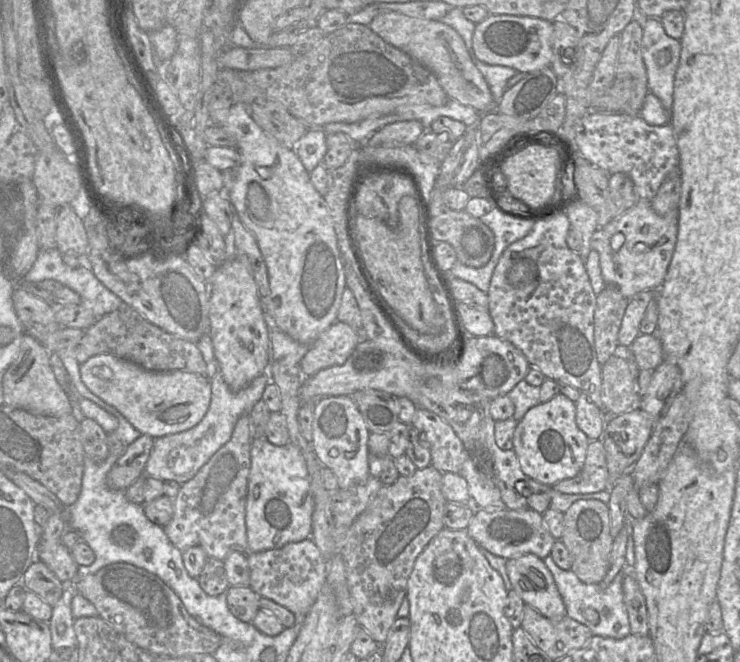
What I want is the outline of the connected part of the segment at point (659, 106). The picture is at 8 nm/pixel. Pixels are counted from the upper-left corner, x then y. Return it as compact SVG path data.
M645 18L642 20L642 26L642 56L647 72L649 93L644 98L639 115L653 126L671 125L674 80L681 55L681 43L680 40L666 34L660 19Z

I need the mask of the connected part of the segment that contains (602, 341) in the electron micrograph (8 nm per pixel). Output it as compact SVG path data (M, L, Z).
M605 285L596 297L594 312L594 345L602 366L614 354L618 333L629 299L616 286Z

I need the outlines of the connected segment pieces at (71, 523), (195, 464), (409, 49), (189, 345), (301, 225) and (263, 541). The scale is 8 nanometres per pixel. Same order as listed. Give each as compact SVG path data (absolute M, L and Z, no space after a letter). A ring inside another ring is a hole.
M110 453L106 459L104 459L103 461L100 461L100 462L96 462L96 461L90 459L89 457L86 457L86 456L84 458L84 471L83 471L83 477L82 477L81 491L80 491L80 494L79 494L76 502L67 509L67 526L68 526L69 530L74 530L75 532L77 532L79 534L81 540L86 542L90 546L90 548L92 549L92 551L95 554L95 561L90 566L79 565L78 570L77 570L77 575L71 580L70 583L64 583L66 586L74 586L74 590L75 590L75 584L79 580L81 580L82 578L84 578L85 576L87 576L89 574L96 573L98 570L100 570L101 568L103 568L107 565L110 565L110 564L113 564L116 562L129 563L129 564L132 564L132 565L137 566L139 568L143 568L146 571L157 575L167 585L168 585L168 583L170 583L170 581L178 579L178 577L176 577L176 573L175 573L175 572L177 572L177 569L185 568L184 562L183 562L183 557L182 557L182 552L171 543L171 541L167 537L167 535L164 532L162 527L151 522L146 517L146 515L144 513L143 504L136 504L136 503L129 501L126 497L126 494L125 494L126 490L113 490L113 489L108 487L107 482L106 482L107 474L110 471L110 469L113 467L113 465L116 463L119 456L120 455L114 455L114 454ZM147 548L149 548L152 552L151 557L149 559L147 559L144 555L144 550Z
M217 371L210 379L211 401L203 419L186 431L155 438L145 465L145 475L161 481L176 481L181 485L192 479L215 452L230 440L237 420L242 415L250 413L262 398L263 391L270 381L268 372L263 373L244 389L232 392L221 372Z
M396 12L376 15L368 27L392 46L402 50L430 70L449 99L474 108L480 115L497 111L489 85L477 69L460 34L441 21L409 17Z
M124 302L118 309L104 314L85 329L82 339L74 349L80 364L98 354L112 354L149 371L181 370L208 378L206 363L196 343L162 330Z
M234 103L229 108L228 116L225 121L223 123L214 123L213 125L220 125L232 133L232 136L236 140L236 148L240 154L240 163L237 166L222 171L224 191L239 219L255 236L260 252L266 263L270 287L269 294L266 297L262 297L262 306L266 317L273 325L275 325L295 341L310 345L318 338L321 333L323 333L337 321L337 314L341 305L342 295L344 289L346 288L346 275L340 256L333 219L329 213L325 199L313 186L310 179L310 173L305 169L294 150L286 148L274 138L269 136L266 132L264 132L263 129L254 121L247 105L242 103Z
M254 437L250 453L245 516L248 551L278 549L309 538L312 532L313 495L306 462L300 451L291 442L276 446L265 437Z

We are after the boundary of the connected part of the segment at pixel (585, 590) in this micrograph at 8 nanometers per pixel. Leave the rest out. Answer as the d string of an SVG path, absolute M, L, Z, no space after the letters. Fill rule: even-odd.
M550 555L542 560L552 574L565 606L566 615L569 618L586 625L593 636L622 639L631 634L627 608L623 601L623 572L620 571L606 588L602 588L598 583L585 584L581 582L571 570L562 570L555 564ZM584 608L592 608L598 613L599 621L597 624L591 623L582 615L581 611Z

